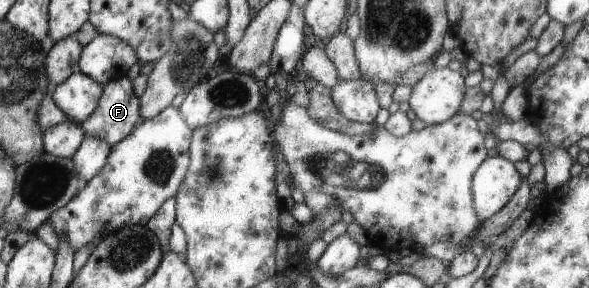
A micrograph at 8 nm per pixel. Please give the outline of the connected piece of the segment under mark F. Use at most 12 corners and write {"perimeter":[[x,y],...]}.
{"perimeter":[[125,74],[103,86],[85,136],[111,147],[139,125]]}

